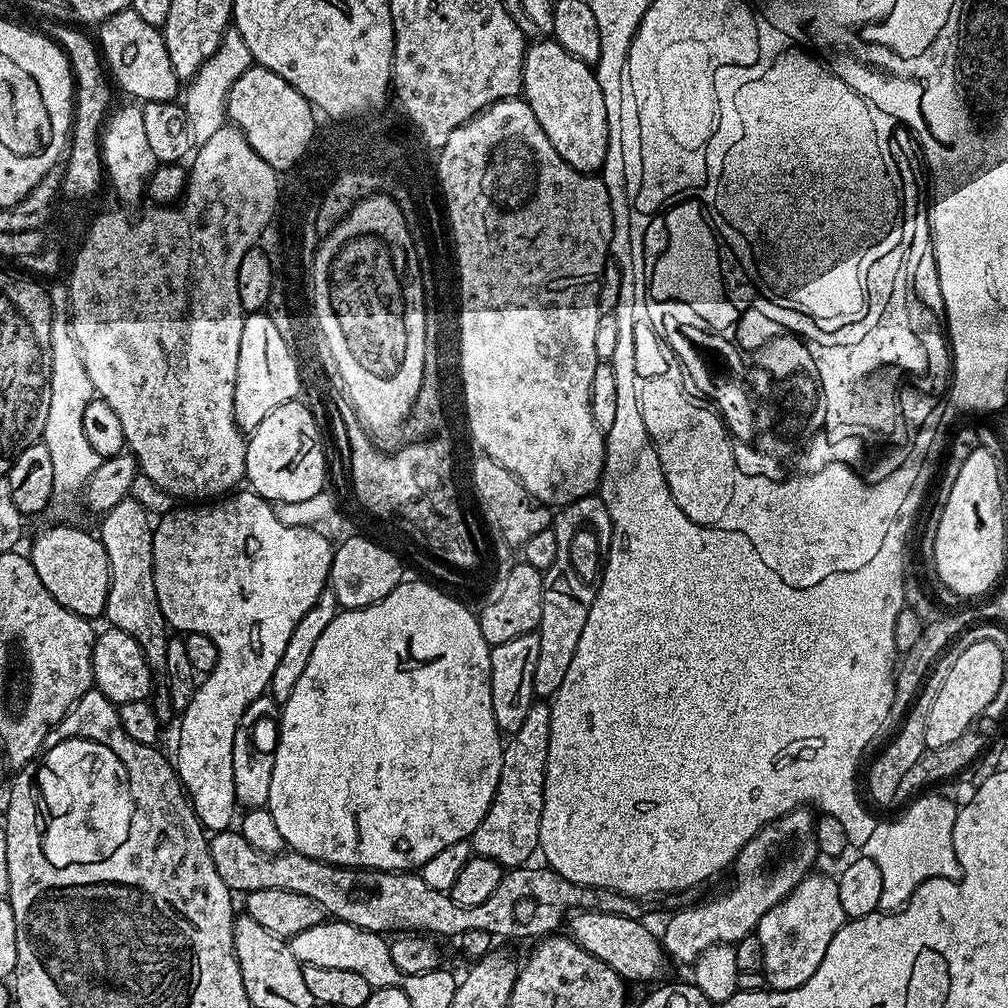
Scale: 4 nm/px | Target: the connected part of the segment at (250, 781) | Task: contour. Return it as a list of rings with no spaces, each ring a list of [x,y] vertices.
[[[271,694],[254,698],[250,706],[246,706],[246,714],[242,714],[242,722],[238,722],[238,730],[234,734],[234,794],[237,805],[241,809],[263,808],[270,798],[270,778],[274,774],[274,758],[280,737],[280,726],[277,720],[278,705]]]

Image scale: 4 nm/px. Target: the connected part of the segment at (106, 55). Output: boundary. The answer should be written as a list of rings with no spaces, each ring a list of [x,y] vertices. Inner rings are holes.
[[[130,7],[105,20],[99,25],[98,32],[98,47],[107,71],[118,88],[120,83],[128,98],[136,102],[166,102],[175,101],[181,95],[182,82],[174,74],[174,66],[170,66],[164,34],[157,25],[138,18]]]

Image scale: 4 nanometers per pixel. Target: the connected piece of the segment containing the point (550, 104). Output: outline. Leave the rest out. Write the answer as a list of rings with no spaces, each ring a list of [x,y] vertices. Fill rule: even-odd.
[[[540,38],[524,49],[524,87],[522,98],[534,110],[538,126],[546,130],[550,146],[574,170],[596,174],[606,162],[610,133],[607,100],[598,86],[593,65],[571,56],[557,40]]]

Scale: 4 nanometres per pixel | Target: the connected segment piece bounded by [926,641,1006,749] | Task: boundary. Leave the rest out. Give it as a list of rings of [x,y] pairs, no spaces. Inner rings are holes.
[[[992,641],[974,642],[974,646],[962,650],[942,690],[938,690],[930,705],[930,715],[926,718],[926,749],[947,746],[954,738],[962,738],[962,734],[975,725],[972,723],[984,716],[986,706],[990,706],[994,694],[998,694],[998,686],[1002,686],[1005,667],[1002,650]]]

